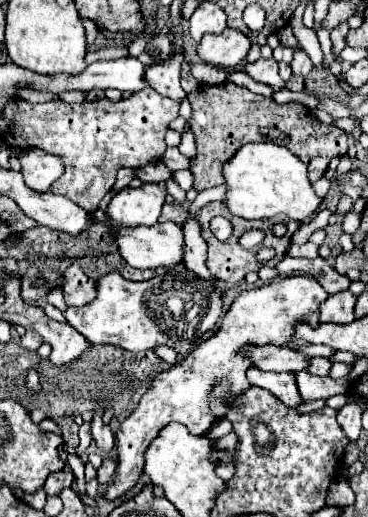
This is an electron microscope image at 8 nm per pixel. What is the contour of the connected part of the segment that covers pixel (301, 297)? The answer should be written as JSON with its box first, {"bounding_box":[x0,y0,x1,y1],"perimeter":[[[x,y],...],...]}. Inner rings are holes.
{"bounding_box":[106,274,328,500],"perimeter":[[[296,274],[296,276],[284,276],[280,278],[278,282],[270,282],[270,284],[264,284],[260,288],[252,288],[252,290],[246,290],[246,292],[240,292],[238,298],[232,302],[232,306],[228,308],[224,320],[222,320],[222,326],[218,328],[218,332],[208,338],[206,342],[202,342],[192,354],[188,354],[182,362],[178,362],[176,366],[172,366],[170,370],[164,370],[158,374],[158,380],[154,380],[152,384],[152,390],[146,392],[138,404],[138,408],[120,424],[118,432],[116,432],[116,450],[118,450],[118,478],[114,484],[108,486],[106,490],[106,498],[108,500],[114,500],[122,494],[126,494],[138,480],[138,476],[142,474],[142,464],[144,464],[144,450],[148,448],[148,444],[158,436],[158,432],[170,424],[170,422],[180,422],[184,426],[188,426],[190,432],[202,432],[206,434],[208,428],[220,420],[224,414],[226,414],[226,400],[224,398],[214,398],[210,396],[210,390],[214,386],[214,382],[218,382],[220,378],[228,378],[230,380],[230,396],[228,400],[232,400],[234,396],[242,394],[246,388],[250,388],[248,380],[246,380],[246,368],[250,368],[250,360],[246,360],[244,356],[238,354],[238,350],[246,344],[276,344],[276,346],[282,346],[286,344],[290,338],[292,338],[292,326],[296,324],[296,320],[304,320],[308,322],[312,328],[320,324],[318,320],[318,306],[326,300],[328,292],[318,284],[318,280],[314,276],[302,276],[302,274]]]}

